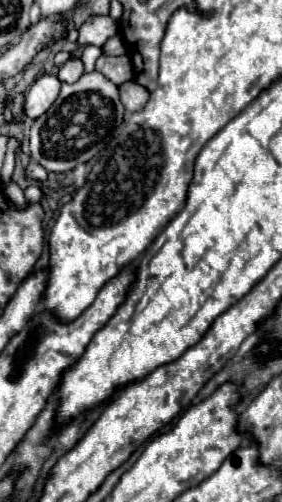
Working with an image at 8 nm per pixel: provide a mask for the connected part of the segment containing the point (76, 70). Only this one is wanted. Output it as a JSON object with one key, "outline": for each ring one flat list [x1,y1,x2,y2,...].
{"outline":[[71,58,71,60,67,60,61,68,59,68,59,72,57,72,57,78,61,80,61,82,77,82,79,78,81,78,81,74,83,74,83,66,81,66,81,60,79,58]]}

